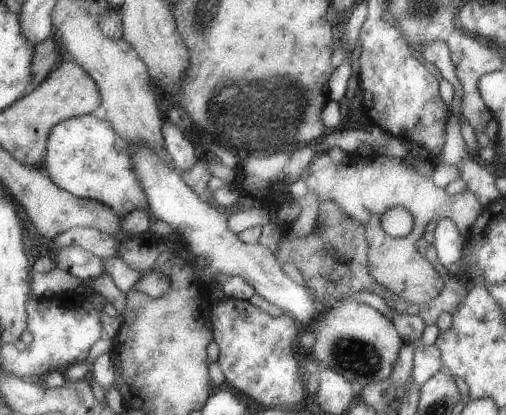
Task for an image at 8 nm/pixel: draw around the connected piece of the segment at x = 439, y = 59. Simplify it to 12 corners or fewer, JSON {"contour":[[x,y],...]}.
{"contour":[[442,41],[430,42],[421,52],[424,61],[438,68],[455,90],[458,99],[463,96],[449,46]]}

